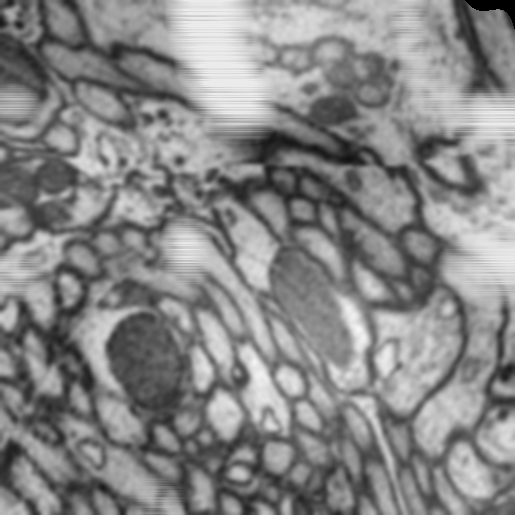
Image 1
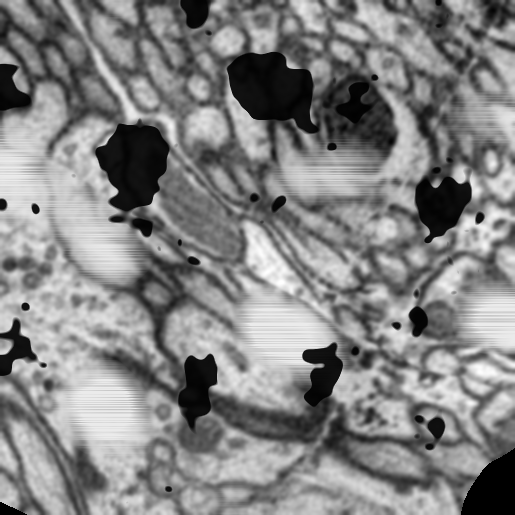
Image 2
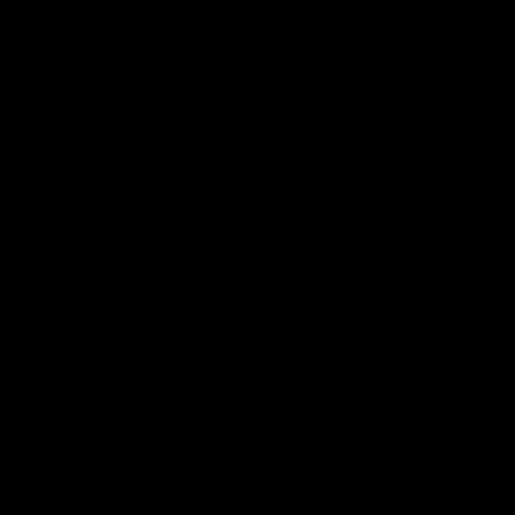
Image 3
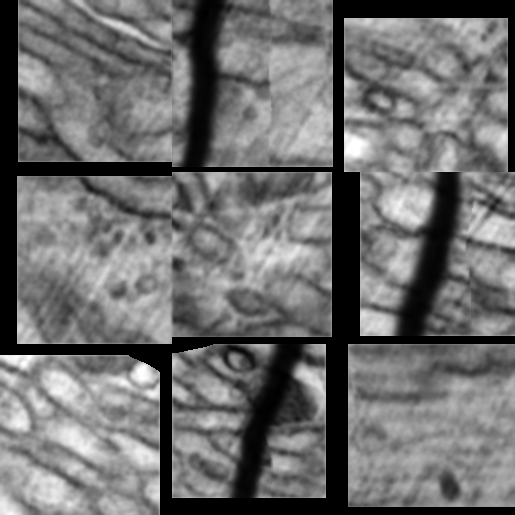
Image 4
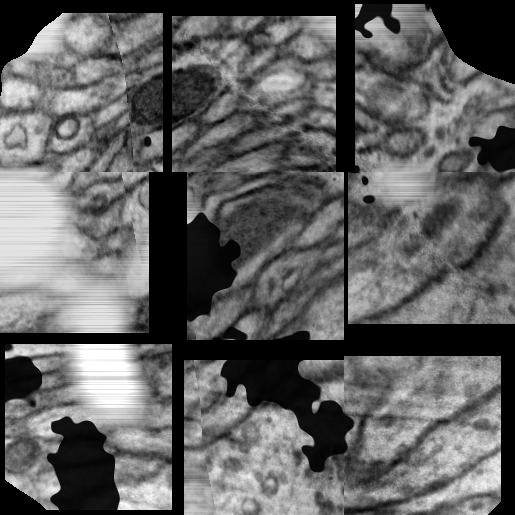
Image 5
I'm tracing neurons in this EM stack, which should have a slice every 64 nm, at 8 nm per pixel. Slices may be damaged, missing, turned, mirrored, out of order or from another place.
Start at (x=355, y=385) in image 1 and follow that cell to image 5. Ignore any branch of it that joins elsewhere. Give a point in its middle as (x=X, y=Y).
(x=255, y=228)

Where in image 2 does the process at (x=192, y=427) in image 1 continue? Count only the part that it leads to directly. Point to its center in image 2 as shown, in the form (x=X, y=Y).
(x=319, y=71)

